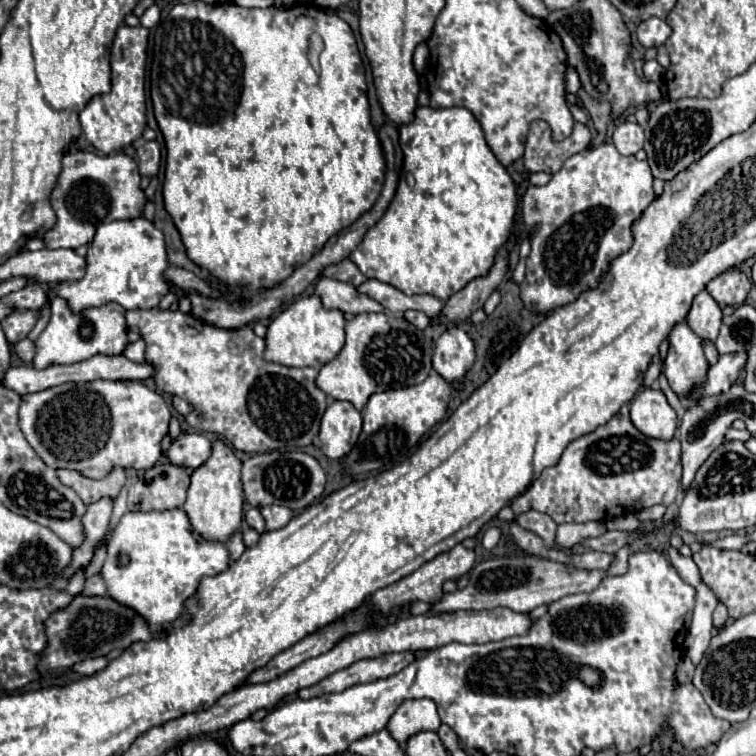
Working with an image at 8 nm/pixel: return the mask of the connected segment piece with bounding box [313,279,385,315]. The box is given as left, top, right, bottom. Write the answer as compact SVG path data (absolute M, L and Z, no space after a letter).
M319 279L315 283L315 291L313 295L317 295L323 303L325 309L339 309L343 313L363 313L363 311L385 311L377 301L359 295L357 289L353 285L341 283L337 279Z

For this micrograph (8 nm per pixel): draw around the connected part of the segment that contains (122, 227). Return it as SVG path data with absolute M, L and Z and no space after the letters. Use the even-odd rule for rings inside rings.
M145 217L133 221L111 221L99 225L85 255L85 275L79 281L65 281L53 287L53 295L67 301L73 313L105 303L119 303L125 309L153 309L169 291L163 273L169 267L163 233Z

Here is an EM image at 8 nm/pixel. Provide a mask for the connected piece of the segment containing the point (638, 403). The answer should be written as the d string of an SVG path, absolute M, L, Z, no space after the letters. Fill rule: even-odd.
M643 389L631 401L631 421L641 433L655 439L671 439L677 429L677 415L661 389Z

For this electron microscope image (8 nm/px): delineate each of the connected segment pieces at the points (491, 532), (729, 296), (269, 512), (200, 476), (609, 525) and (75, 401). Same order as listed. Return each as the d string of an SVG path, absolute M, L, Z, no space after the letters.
M491 527L491 529L487 529L485 531L485 535L483 535L483 547L485 549L493 549L495 545L497 545L497 541L501 539L501 531L499 531L499 527Z
M729 269L725 273L721 273L719 277L715 277L713 281L709 281L707 291L709 295L721 305L741 305L747 297L751 289L751 283L747 279L745 273L737 271L737 269Z
M269 505L269 507L261 507L259 509L263 519L265 519L265 525L267 525L267 531L273 531L273 529L281 529L285 527L291 517L293 517L293 511L291 509L285 509L285 507L279 507L279 505Z
M213 441L213 451L209 459L199 465L191 473L191 483L185 499L185 513L193 525L193 529L209 539L225 543L237 529L241 529L243 521L243 489L241 489L241 461L223 441Z
M625 513L625 515L616 517L612 520L606 522L606 528L609 531L621 530L621 531L634 531L636 527L638 528L640 522L636 519L635 513Z
M89 381L89 383L65 383L41 393L21 397L19 427L35 453L51 469L77 469L87 477L103 477L111 467L149 469L161 457L161 439L169 431L171 411L165 399L145 387L139 381Z

